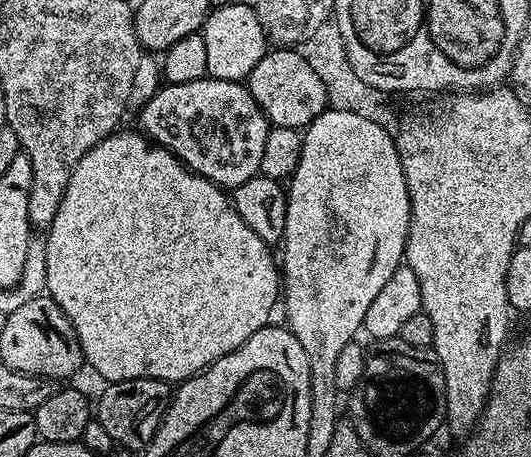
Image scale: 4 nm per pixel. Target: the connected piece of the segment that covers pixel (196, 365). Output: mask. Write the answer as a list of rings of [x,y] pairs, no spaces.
[[[116,130],[93,145],[93,149],[89,149],[89,153],[77,161],[73,177],[69,177],[65,197],[61,197],[61,209],[57,209],[57,217],[53,217],[51,226],[45,231],[47,248],[41,257],[43,275],[47,278],[45,291],[53,301],[57,301],[64,317],[73,325],[86,366],[91,366],[103,381],[120,383],[130,379],[161,379],[164,383],[178,385],[245,345],[253,333],[272,322],[271,314],[275,307],[277,311],[281,299],[281,271],[276,256],[275,259],[271,256],[272,248],[261,241],[261,237],[257,237],[257,233],[253,233],[245,221],[241,221],[241,213],[237,213],[232,196],[224,188],[190,171],[174,153],[138,130],[123,130]]]

